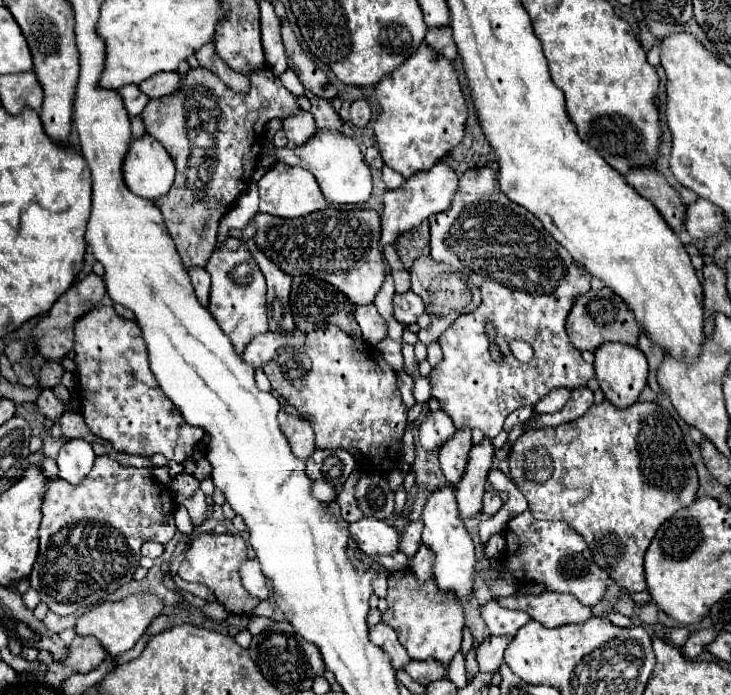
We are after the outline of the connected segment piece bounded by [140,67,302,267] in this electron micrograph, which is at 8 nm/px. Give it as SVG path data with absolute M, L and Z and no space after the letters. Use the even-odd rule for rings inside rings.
M268 67L250 75L250 93L232 93L208 69L190 69L182 85L170 97L150 99L142 111L146 133L160 141L176 163L176 181L168 197L160 197L160 207L170 237L186 267L204 267L214 245L220 217L248 187L264 145L264 127L274 117L288 117L300 109L296 97L280 83ZM204 149L206 177L202 183L188 183L186 169L190 167L192 153Z

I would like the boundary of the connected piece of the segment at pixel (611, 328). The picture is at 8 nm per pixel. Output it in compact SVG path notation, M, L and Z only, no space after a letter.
M606 287L600 291L588 291L586 295L576 299L566 321L566 331L574 347L580 351L596 351L600 345L612 341L624 345L636 345L640 335L640 327L636 325L632 313L628 313L624 301L620 301L620 297L616 297L616 293L612 293Z

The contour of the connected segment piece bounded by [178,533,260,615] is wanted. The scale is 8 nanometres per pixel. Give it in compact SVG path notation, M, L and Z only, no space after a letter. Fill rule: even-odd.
M202 533L200 537L196 537L190 547L188 553L184 557L184 561L178 567L178 575L188 581L188 583L202 583L206 585L210 591L214 591L216 599L226 607L226 611L230 615L242 615L242 613L250 613L260 601L256 601L256 597L252 597L244 587L242 587L242 579L240 579L240 565L246 561L246 543L240 535L216 535L216 533Z

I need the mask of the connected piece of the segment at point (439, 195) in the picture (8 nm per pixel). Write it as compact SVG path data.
M438 161L432 169L428 171L420 171L412 177L408 177L404 181L402 187L398 189L388 189L384 193L384 211L380 215L382 219L382 235L380 235L380 247L384 245L394 245L394 241L410 231L410 229L416 229L424 219L436 215L436 213L442 213L450 207L452 199L454 199L454 193L458 189L458 175L454 173L454 169L444 163L444 161Z

